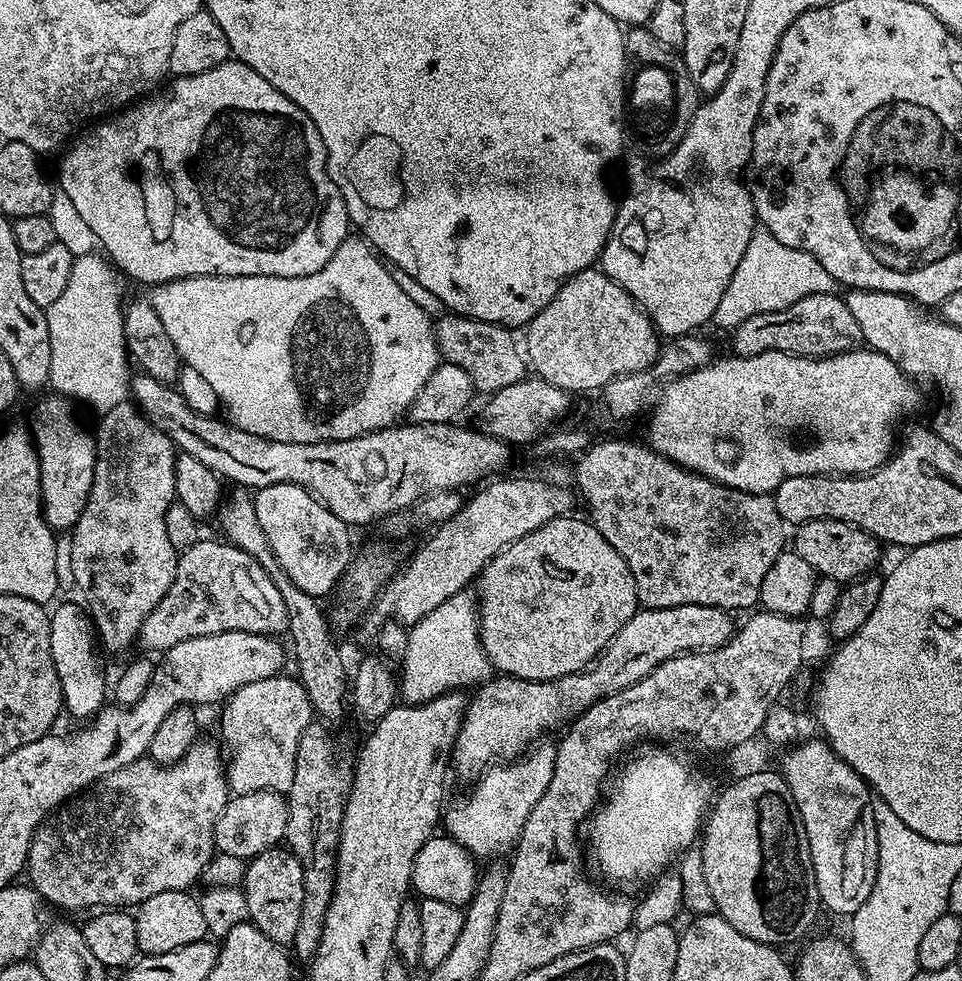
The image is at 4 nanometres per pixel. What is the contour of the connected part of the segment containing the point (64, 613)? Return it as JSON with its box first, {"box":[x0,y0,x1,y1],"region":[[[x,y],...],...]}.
{"box":[50,603,106,718],"region":[[[57,603],[50,612],[50,652],[62,686],[63,707],[66,712],[68,708],[72,716],[91,718],[106,704],[104,672],[100,669],[101,649],[98,647],[98,633],[95,624],[92,623],[92,617],[81,605],[79,608],[76,604],[59,604]]]}

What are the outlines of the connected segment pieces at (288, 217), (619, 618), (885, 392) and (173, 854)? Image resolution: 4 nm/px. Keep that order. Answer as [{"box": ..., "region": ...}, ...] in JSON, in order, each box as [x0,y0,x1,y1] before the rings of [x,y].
[{"box":[59,58,350,286],"region":[[[229,58],[202,74],[178,76],[171,82],[172,93],[169,96],[149,95],[101,119],[92,126],[97,128],[89,127],[89,132],[81,140],[71,141],[72,149],[60,160],[59,191],[74,202],[78,215],[89,224],[90,230],[94,230],[97,245],[105,248],[103,251],[107,259],[125,277],[128,275],[147,286],[168,284],[191,276],[309,276],[322,270],[322,266],[334,258],[334,250],[349,239],[350,221],[346,202],[328,173],[328,155],[314,122],[310,122],[306,113],[290,102],[286,94],[274,90],[274,86],[270,86],[258,70],[250,70],[250,66],[235,58]]]},{"box":[479,514,638,680],"region":[[[576,514],[559,516],[557,520],[546,522],[538,530],[534,530],[530,534],[518,538],[518,542],[506,546],[506,550],[498,553],[480,571],[479,584],[480,641],[484,647],[484,652],[497,673],[515,676],[518,680],[561,680],[564,676],[583,672],[604,651],[604,647],[614,638],[614,634],[618,634],[618,630],[622,630],[622,626],[626,626],[626,622],[630,622],[632,615],[638,611],[636,587],[634,586],[634,578],[630,574],[630,566],[626,566],[622,554],[618,554],[618,550],[614,550],[614,546],[610,546],[610,542],[606,542],[606,538],[602,538],[600,531],[591,522],[584,518],[579,520]]]},{"box":[646,346,920,493],"region":[[[861,346],[850,352],[839,352],[836,356],[821,356],[819,358],[814,356],[792,356],[788,352],[763,352],[757,356],[737,356],[732,354],[729,355],[729,357],[729,360],[720,360],[720,358],[713,359],[712,363],[702,366],[701,368],[696,368],[694,371],[688,372],[684,376],[677,376],[676,379],[667,381],[667,383],[661,387],[664,389],[661,390],[660,397],[658,397],[657,400],[654,400],[650,411],[647,413],[647,416],[649,416],[648,437],[646,437],[646,443],[649,448],[652,448],[658,454],[662,454],[667,460],[672,460],[676,464],[681,464],[683,468],[689,468],[692,472],[697,472],[698,475],[710,478],[718,484],[725,484],[726,486],[737,488],[743,492],[775,493],[777,486],[788,479],[789,476],[867,476],[868,473],[876,471],[877,468],[881,468],[881,466],[888,460],[889,456],[893,455],[894,445],[898,440],[898,432],[896,436],[896,423],[899,422],[900,415],[902,415],[903,412],[914,411],[916,403],[920,400],[919,394],[916,393],[917,385],[913,383],[910,377],[908,377],[897,364],[890,362],[890,358],[886,354],[873,352],[872,349],[867,346]]]},{"box":[26,738,230,910],"region":[[[205,738],[197,739],[194,746],[183,756],[177,764],[161,766],[150,758],[135,760],[130,762],[122,770],[114,770],[114,774],[105,776],[103,780],[95,785],[96,796],[85,795],[84,801],[80,804],[80,812],[72,808],[68,812],[68,824],[51,824],[45,822],[37,828],[32,836],[32,841],[28,847],[28,863],[26,865],[26,876],[31,887],[36,889],[37,896],[41,901],[57,904],[60,908],[92,908],[88,910],[124,910],[129,906],[139,906],[146,902],[146,898],[154,898],[154,894],[163,892],[183,892],[191,889],[195,880],[199,881],[204,874],[204,867],[209,864],[214,855],[216,840],[214,830],[222,810],[226,810],[230,799],[230,789],[228,787],[228,773],[226,771],[226,760],[222,755],[222,748],[219,743],[211,744]]]}]

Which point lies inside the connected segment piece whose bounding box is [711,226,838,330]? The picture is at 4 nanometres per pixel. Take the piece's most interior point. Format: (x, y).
(771, 277)

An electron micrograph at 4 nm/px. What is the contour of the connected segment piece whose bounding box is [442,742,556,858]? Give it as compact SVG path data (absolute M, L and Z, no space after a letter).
M537 743L514 760L489 767L471 785L472 793L462 797L452 809L449 807L443 813L443 831L472 853L473 857L500 858L503 852L511 853L515 849L522 826L526 826L526 818L530 818L530 810L534 810L538 798L546 794L546 786L550 786L550 777L554 774L556 744L544 743Z

